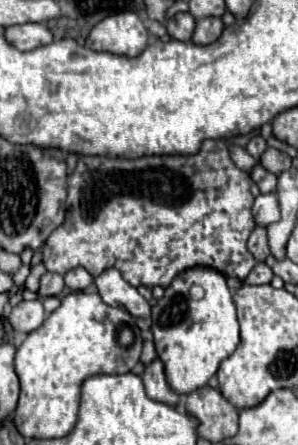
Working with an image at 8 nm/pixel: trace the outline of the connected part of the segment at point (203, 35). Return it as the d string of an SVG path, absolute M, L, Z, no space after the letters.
M218 17L198 19L194 35L192 35L192 41L196 45L210 45L222 35L222 29L224 29L224 25L222 25L222 19L218 19Z

